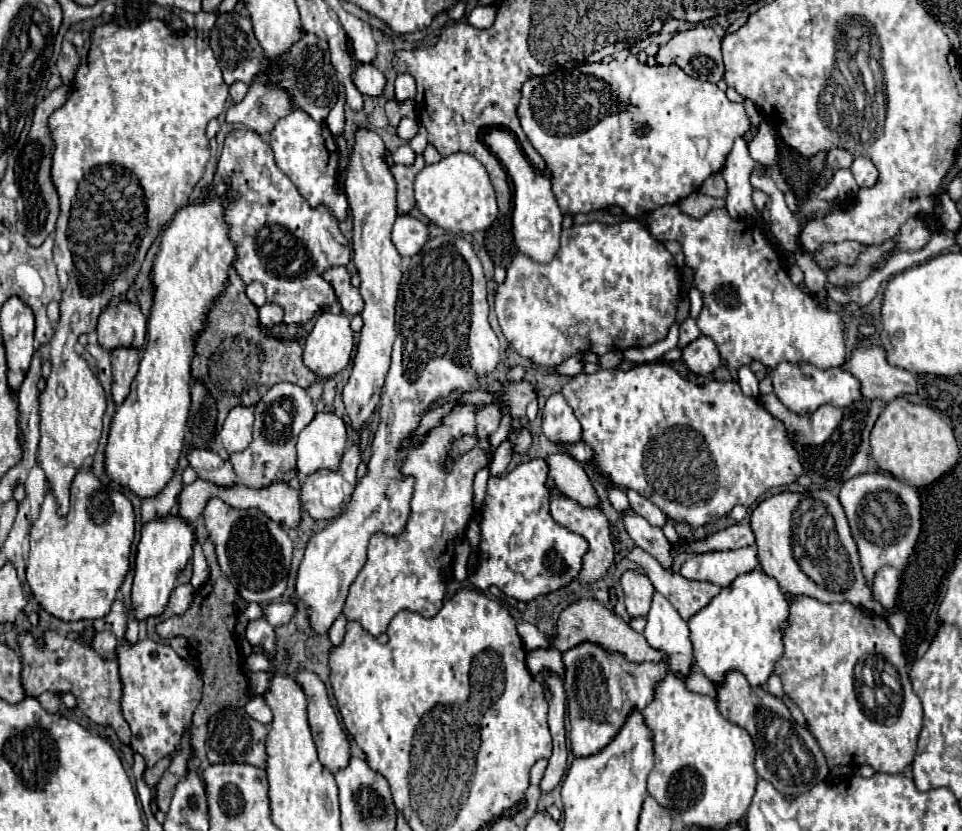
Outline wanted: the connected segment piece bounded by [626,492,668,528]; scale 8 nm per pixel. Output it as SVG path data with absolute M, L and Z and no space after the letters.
M626 492L628 494L628 500L630 500L630 508L636 512L636 514L640 514L642 518L646 518L652 526L658 526L658 528L662 528L664 524L666 524L666 516L664 516L664 512L660 512L660 508L656 508L648 498L644 498L644 496L640 496L638 492Z

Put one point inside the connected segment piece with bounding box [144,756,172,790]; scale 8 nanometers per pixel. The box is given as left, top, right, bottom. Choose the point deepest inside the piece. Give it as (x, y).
(152, 775)

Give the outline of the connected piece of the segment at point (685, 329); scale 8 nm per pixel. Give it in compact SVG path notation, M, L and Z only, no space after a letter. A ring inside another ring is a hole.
M686 318L682 324L680 324L680 346L688 346L690 342L694 342L696 338L700 336L700 330L696 326L696 320L694 318Z

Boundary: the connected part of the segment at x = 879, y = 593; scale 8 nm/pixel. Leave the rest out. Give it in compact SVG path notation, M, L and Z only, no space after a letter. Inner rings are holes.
M882 566L872 580L872 592L876 600L880 600L888 610L892 610L896 604L898 586L900 586L900 570L894 566Z

